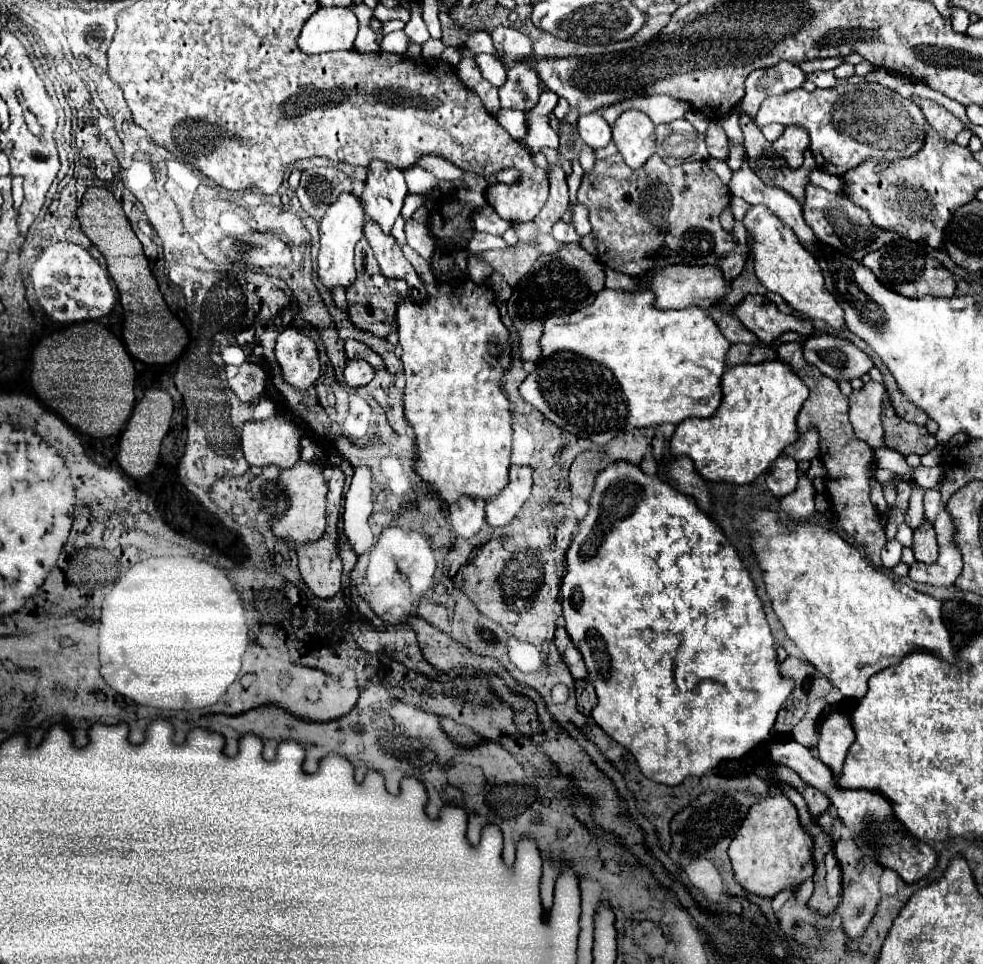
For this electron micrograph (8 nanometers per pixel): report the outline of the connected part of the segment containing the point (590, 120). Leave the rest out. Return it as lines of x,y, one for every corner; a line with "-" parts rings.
591,112
579,118
577,132
591,148
605,148
611,142
611,126
599,112

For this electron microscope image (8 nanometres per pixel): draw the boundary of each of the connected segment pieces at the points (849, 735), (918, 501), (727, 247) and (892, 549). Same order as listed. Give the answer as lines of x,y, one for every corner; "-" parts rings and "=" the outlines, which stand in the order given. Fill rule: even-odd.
831,712
821,728
819,738
819,758
833,770
835,776
841,774
849,746
855,742
855,732
851,718
845,712
=
911,482
911,500
909,510
905,514
905,520
911,528
917,528
917,524
923,520
923,488
915,482
=
621,154
597,160
595,166
583,174
577,190
577,202
589,208
589,220
593,226
593,238
597,240
599,260
615,272
629,276
643,276
655,268
669,264
717,264
727,280
735,280
749,256
749,238
743,224
735,222
735,230
727,232
721,226
721,212
729,208
731,194
719,180
719,176
707,166
707,162
687,162
681,166
667,166
653,154
645,166
633,170
623,162
=
889,540
887,546
883,548
883,566
893,568
895,564
899,564
901,562
901,550
903,550
903,546
897,540

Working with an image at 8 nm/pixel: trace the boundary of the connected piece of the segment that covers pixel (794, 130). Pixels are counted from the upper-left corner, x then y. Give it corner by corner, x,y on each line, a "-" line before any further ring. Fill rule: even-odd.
787,126
785,134
773,142
773,148
783,154
791,168
799,168
803,164
803,154
809,146
811,138
801,126

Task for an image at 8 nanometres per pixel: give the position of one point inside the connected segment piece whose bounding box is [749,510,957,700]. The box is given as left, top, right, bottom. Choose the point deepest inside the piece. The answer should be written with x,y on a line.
850,620

